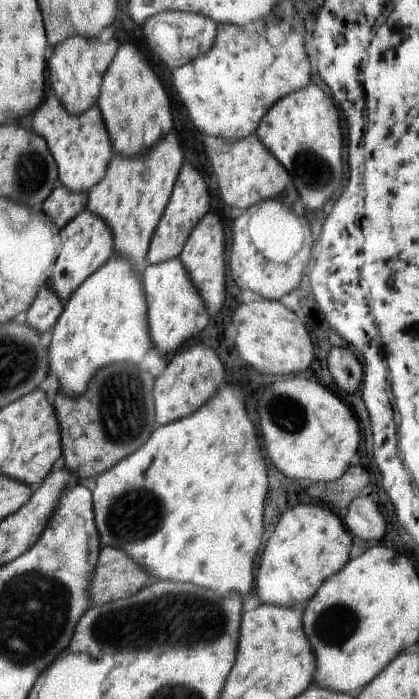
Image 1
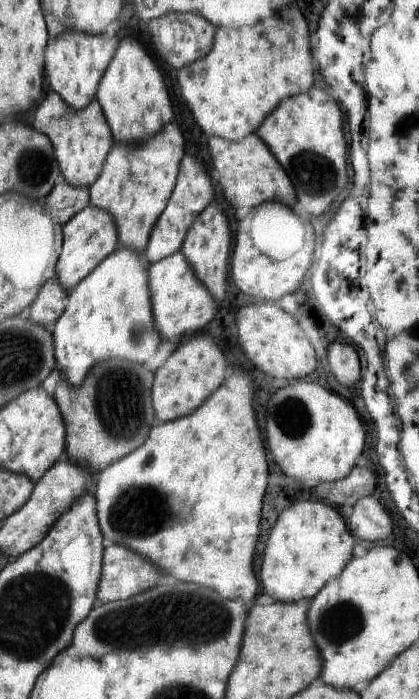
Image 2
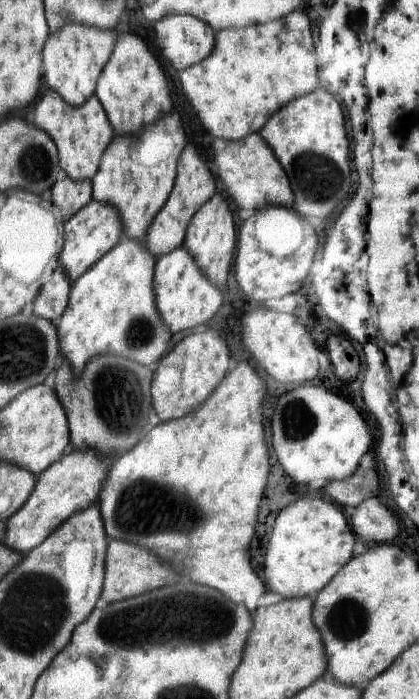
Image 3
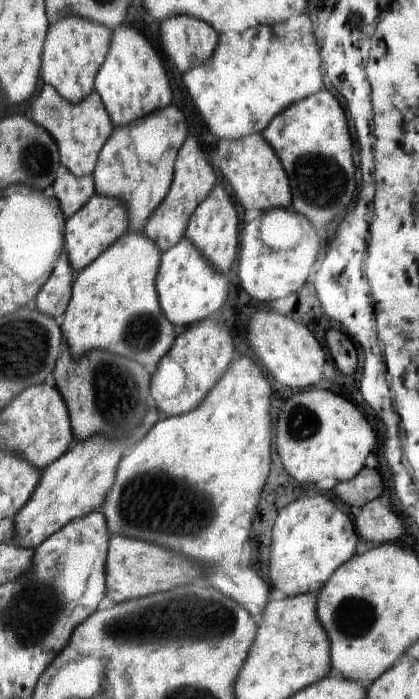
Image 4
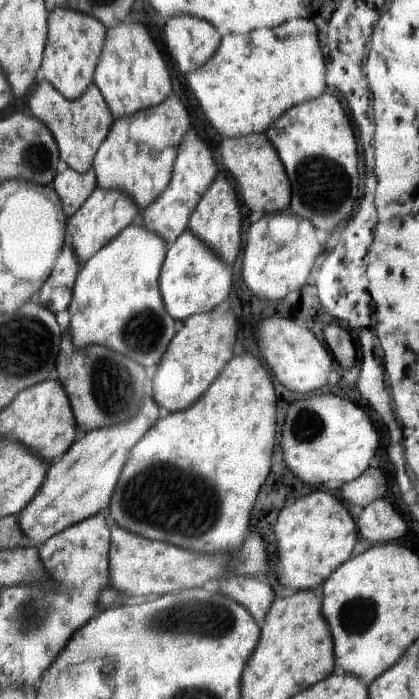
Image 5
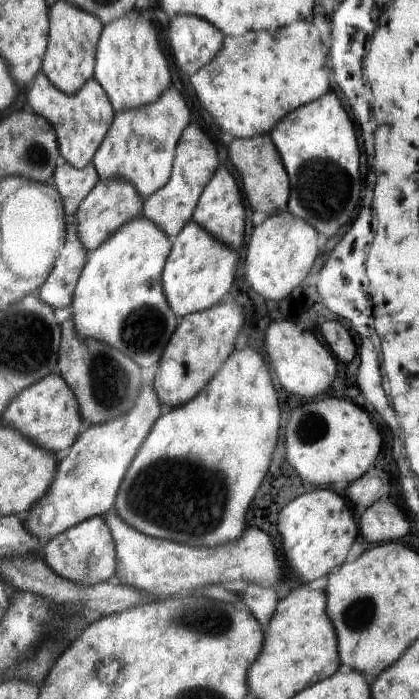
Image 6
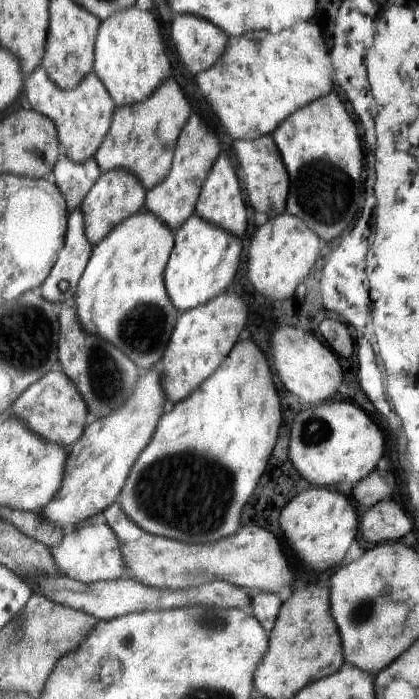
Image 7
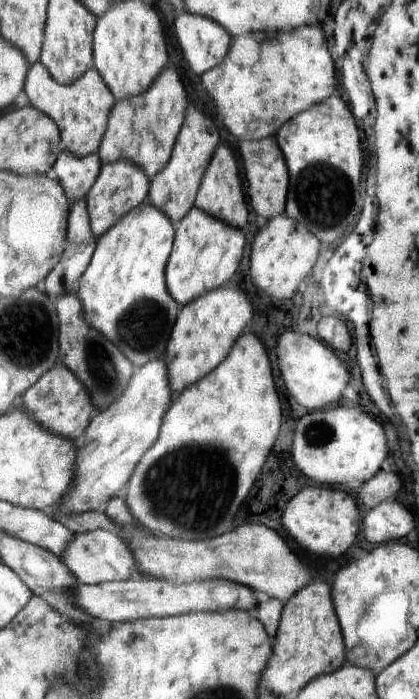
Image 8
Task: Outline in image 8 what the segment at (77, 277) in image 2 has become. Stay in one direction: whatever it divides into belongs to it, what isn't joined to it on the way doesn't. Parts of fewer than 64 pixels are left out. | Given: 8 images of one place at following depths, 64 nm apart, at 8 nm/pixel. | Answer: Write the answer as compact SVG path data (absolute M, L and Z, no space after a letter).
M120 160L120 162L114 162L114 164L106 164L106 166L101 165L96 182L94 182L92 188L85 196L86 210L88 210L88 220L90 220L92 234L96 238L100 238L118 220L124 218L130 210L134 210L134 208L138 208L138 206L147 202L149 182L150 180L144 174L144 170L138 168L130 160Z

